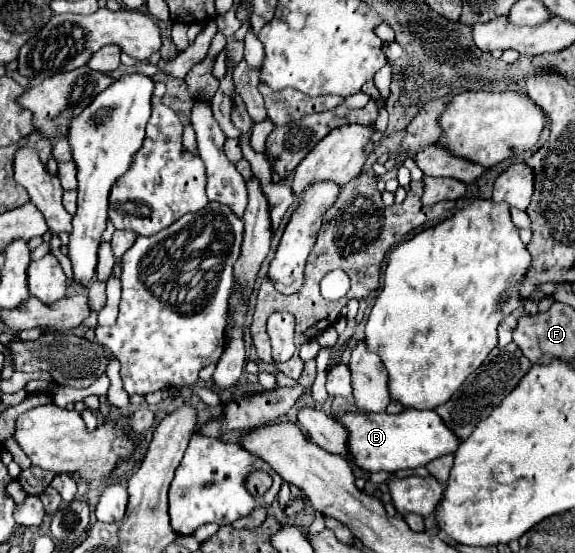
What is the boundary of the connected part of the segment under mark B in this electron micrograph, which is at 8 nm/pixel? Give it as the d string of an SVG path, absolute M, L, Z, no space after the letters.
M404 410L400 414L342 414L340 424L344 424L350 432L350 454L356 464L366 472L398 472L408 468L426 466L434 458L442 458L446 454L454 454L458 448L458 440L434 410Z

